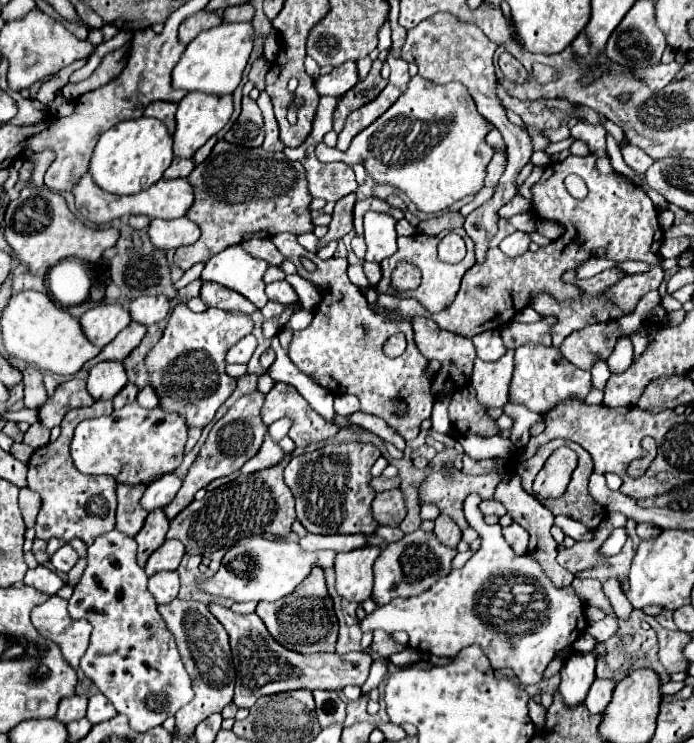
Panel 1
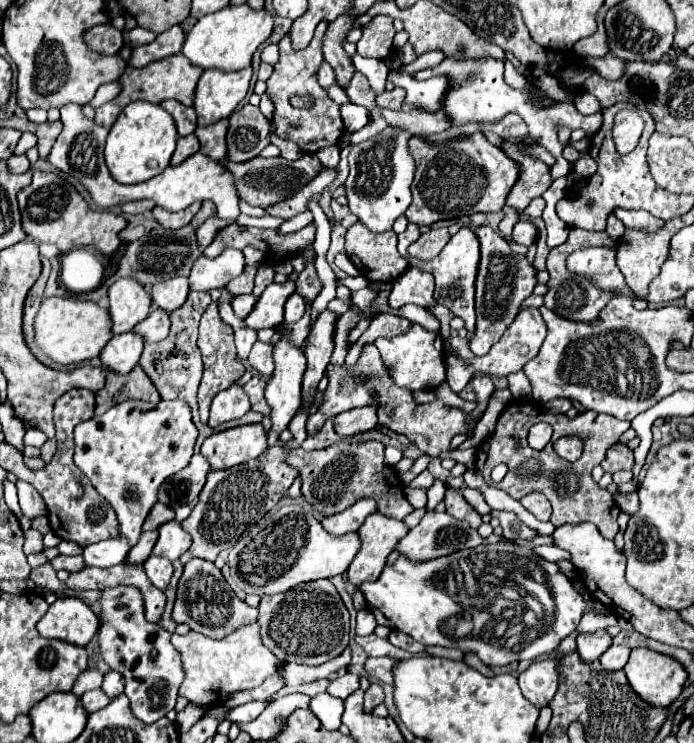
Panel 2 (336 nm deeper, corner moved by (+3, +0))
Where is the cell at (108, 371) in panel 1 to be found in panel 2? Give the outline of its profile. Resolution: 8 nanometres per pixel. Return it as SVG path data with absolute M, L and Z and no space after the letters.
M125 332L113 336L113 340L103 348L101 362L103 368L125 374L129 372L143 352L143 338L137 332Z

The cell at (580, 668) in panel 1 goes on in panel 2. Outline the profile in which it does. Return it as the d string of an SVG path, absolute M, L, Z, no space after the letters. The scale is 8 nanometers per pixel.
M595 630L577 636L577 652L585 662L599 660L601 654L611 646L611 636L605 630Z

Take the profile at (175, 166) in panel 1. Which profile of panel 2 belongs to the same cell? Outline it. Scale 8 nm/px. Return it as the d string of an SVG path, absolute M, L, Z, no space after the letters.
M189 134L189 136L183 136L177 140L177 150L171 158L171 166L177 166L179 162L187 160L189 156L193 156L195 152L199 152L199 140L195 134Z

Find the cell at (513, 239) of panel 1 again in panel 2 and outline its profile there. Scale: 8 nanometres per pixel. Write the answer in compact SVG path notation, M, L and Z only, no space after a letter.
M519 220L513 228L513 242L531 246L537 240L537 226L531 220Z

